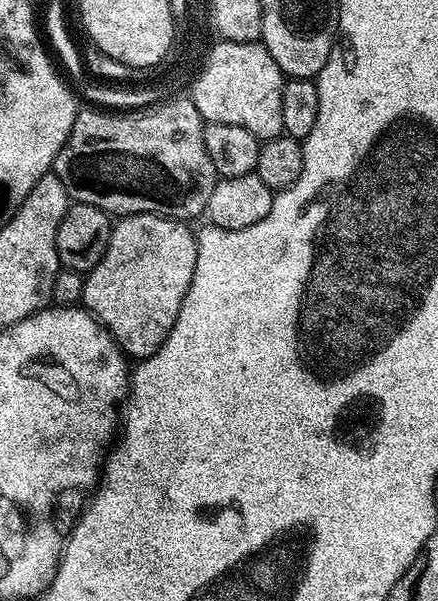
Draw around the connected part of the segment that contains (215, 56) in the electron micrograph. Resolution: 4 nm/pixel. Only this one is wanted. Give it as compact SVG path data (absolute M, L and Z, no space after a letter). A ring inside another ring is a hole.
M217 41L208 48L207 58L192 80L191 98L206 123L243 125L243 129L264 141L283 132L285 81L286 76L264 43Z

